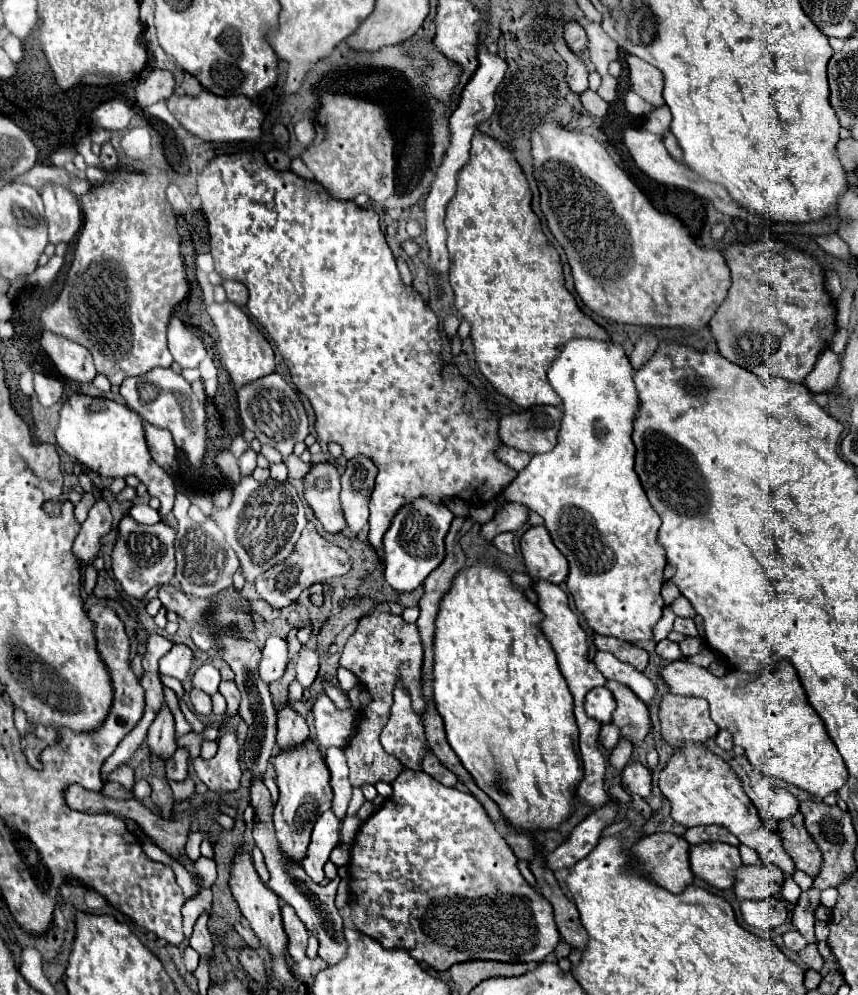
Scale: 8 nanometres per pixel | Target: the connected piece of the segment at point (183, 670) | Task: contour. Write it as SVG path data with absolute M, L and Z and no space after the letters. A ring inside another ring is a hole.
M175 644L161 660L159 660L159 672L183 680L191 668L191 650L183 644Z

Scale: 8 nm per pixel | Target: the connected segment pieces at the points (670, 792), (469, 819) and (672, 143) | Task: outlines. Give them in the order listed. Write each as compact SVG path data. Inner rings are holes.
M665 694L659 702L659 720L661 720L663 740L679 750L669 758L667 766L661 770L659 788L665 794L665 798L671 802L671 818L689 828L683 834L683 838L691 846L711 840L739 846L741 840L741 844L753 848L759 854L759 858L779 866L785 876L793 876L797 868L793 858L783 850L779 834L769 830L761 822L757 808L745 794L741 780L731 770L731 766L719 756L715 756L711 750L707 750L705 746L705 740L715 738L719 732L717 724L709 716L707 700L697 696L693 698L693 696ZM703 824L719 824L719 826L703 826ZM729 832L733 832L739 840Z
M405 768L397 780L391 784L393 794L385 800L385 804L363 822L357 842L351 846L351 884L349 884L349 906L351 906L351 920L355 928L373 940L377 940L383 948L405 948L417 962L425 962L437 972L447 970L449 966L457 962L467 960L499 960L499 962L541 962L549 952L555 950L559 942L559 932L553 922L553 908L551 904L521 876L517 870L517 858L505 838L497 832L495 824L489 820L487 812L483 810L481 802L469 794L461 792L457 788L447 788L441 782L437 782L433 776L425 772L415 772Z
M667 132L667 134L665 134L663 142L665 142L665 148L667 148L667 152L669 152L669 154L671 154L675 160L683 162L683 156L681 156L681 148L679 148L679 144L677 144L677 140L675 140L675 136L673 136L671 132Z

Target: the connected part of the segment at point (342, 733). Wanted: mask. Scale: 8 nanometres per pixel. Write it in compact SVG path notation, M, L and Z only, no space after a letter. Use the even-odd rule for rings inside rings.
M325 694L313 706L315 734L319 748L325 752L329 746L345 748L357 730L357 712L339 710Z

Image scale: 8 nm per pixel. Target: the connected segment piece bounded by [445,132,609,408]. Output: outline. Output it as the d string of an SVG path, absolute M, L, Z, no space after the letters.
M477 132L471 142L471 158L457 176L457 194L447 206L447 248L451 260L451 286L455 292L457 314L471 322L471 338L481 374L493 388L517 402L521 408L535 404L559 406L561 398L547 380L547 370L573 338L609 340L607 332L581 312L573 294L565 288L561 258L541 230L537 214L531 210L531 190L527 176L509 150L493 138Z

